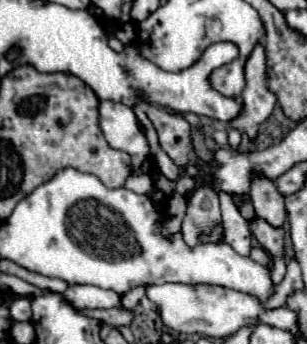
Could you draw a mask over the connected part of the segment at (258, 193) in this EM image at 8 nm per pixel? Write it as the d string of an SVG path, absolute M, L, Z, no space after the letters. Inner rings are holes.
M255 178L253 182L253 206L259 218L265 218L273 226L283 226L285 206L283 196L277 192L275 184L267 178Z

